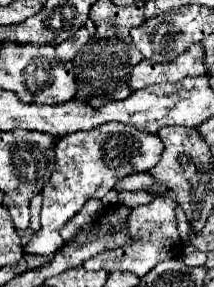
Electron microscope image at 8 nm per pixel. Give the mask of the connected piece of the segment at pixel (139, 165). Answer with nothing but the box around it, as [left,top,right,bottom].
[26,122,164,256]

